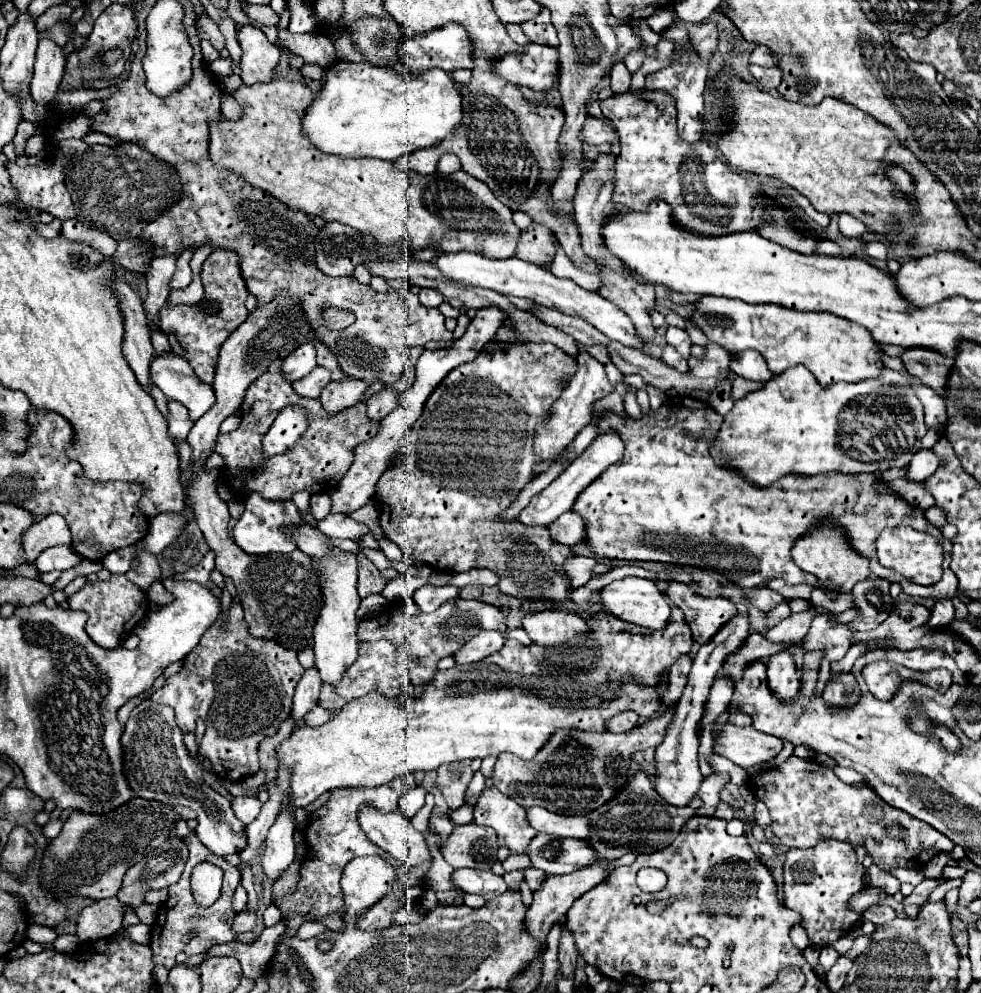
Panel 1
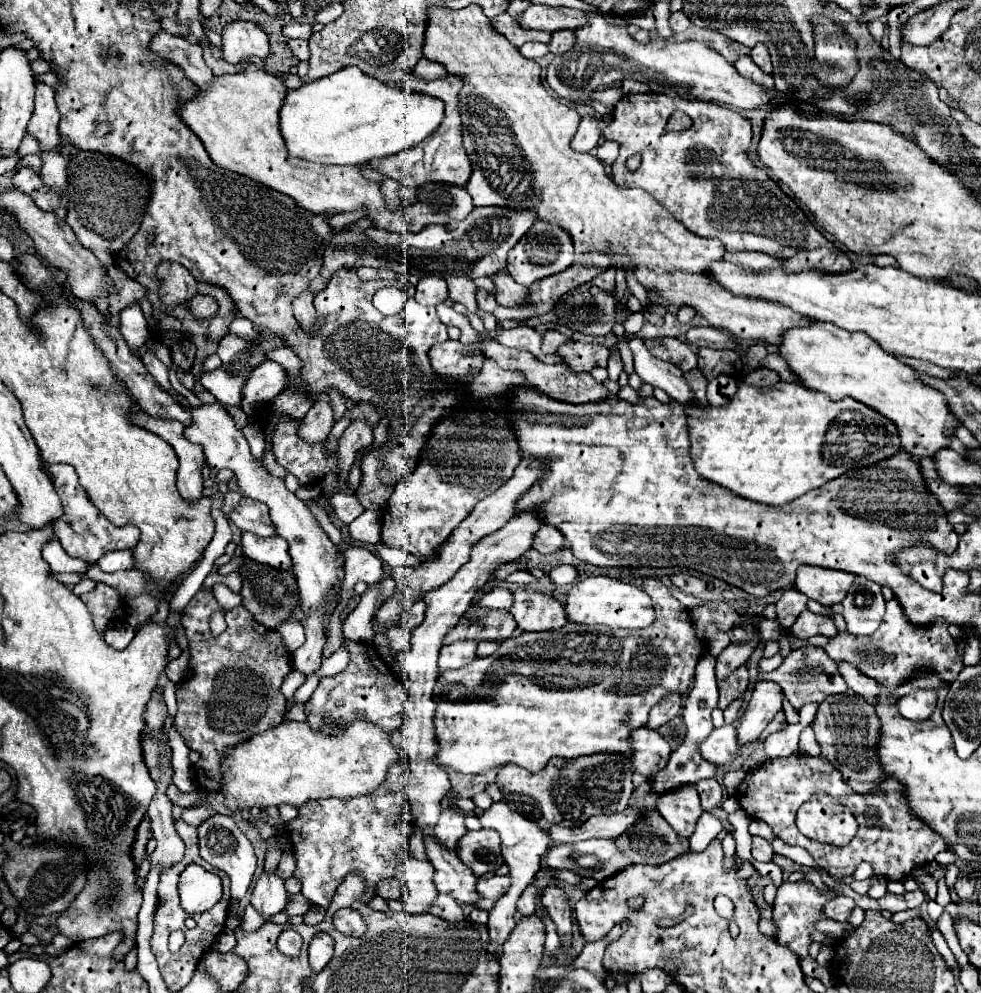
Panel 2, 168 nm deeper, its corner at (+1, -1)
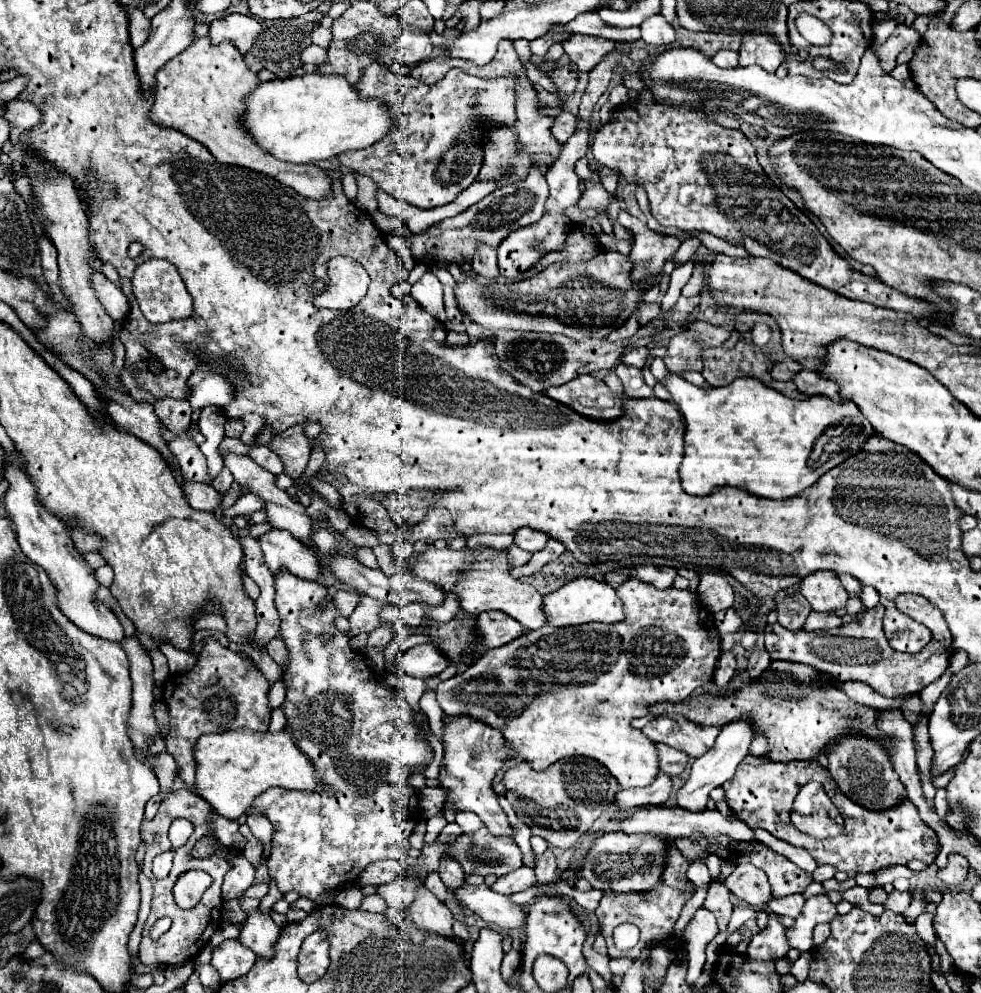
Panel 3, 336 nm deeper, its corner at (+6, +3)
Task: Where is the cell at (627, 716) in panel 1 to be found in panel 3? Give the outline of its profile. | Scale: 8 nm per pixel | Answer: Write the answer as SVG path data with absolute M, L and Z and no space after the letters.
M660 742L656 744L656 750L658 750L658 758L660 758L660 770L664 774L670 774L670 776L678 776L686 762L688 762L688 756L682 754L680 750L674 750L670 746L662 746Z

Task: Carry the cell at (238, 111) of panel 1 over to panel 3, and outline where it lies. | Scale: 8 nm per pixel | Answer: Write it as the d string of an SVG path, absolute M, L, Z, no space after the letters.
M128 8L128 14L130 14L130 44L134 48L140 48L148 38L148 18L134 8Z

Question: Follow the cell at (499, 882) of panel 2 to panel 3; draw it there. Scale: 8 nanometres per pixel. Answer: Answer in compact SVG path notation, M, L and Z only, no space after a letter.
M520 866L518 870L510 872L510 874L504 874L502 878L498 878L490 888L498 894L514 894L514 892L520 892L520 890L526 890L530 886L536 884L536 876L534 876L534 870L532 868L526 868L526 866Z

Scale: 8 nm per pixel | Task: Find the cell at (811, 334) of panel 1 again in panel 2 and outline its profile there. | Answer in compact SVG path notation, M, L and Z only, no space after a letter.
M813 320L811 326L791 328L779 346L779 354L789 362L793 372L801 376L807 388L823 392L831 396L831 400L845 396L855 398L883 414L897 428L901 448L915 458L933 458L939 450L949 448L949 438L953 438L961 426L961 420L955 418L939 390L923 384L911 366L887 354L865 334Z

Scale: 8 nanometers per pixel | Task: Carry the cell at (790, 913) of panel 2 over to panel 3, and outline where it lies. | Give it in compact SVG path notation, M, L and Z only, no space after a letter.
M770 914L768 926L752 938L746 954L750 958L758 958L758 960L764 960L764 958L778 960L778 958L786 956L788 950L790 950L790 944L786 942L786 928L782 926L778 914Z

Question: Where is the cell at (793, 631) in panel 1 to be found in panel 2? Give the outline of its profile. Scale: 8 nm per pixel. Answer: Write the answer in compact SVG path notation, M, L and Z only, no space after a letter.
M805 610L799 616L799 620L791 626L791 634L795 634L795 638L799 638L799 640L807 640L811 636L833 638L837 634L837 628L835 628L835 622L831 618L825 618L825 616L819 616L819 614Z

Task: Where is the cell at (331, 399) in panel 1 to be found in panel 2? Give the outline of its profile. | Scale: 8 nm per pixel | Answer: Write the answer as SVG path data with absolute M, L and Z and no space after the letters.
M317 400L311 406L311 410L305 414L305 418L301 420L301 424L297 428L297 434L305 442L315 444L315 442L323 442L331 428L333 428L331 404L327 400Z

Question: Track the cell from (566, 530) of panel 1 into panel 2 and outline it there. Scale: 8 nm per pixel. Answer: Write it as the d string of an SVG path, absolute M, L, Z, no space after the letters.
M543 524L533 536L533 548L541 554L551 554L551 552L557 552L561 548L563 540L565 538L559 534L559 530L553 530L553 526Z

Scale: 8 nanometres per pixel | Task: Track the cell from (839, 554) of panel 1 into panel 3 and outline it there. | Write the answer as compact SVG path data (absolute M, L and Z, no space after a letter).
M814 572L814 574L808 574L800 582L800 594L810 602L814 612L832 612L832 610L844 608L846 600L848 600L848 594L846 594L844 586L840 584L840 578L834 572Z

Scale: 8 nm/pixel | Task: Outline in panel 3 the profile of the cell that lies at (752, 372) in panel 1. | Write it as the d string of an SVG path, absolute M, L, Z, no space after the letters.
M764 322L756 324L756 326L752 328L752 342L754 342L754 346L756 346L756 348L762 348L762 346L768 342L770 332L772 332L772 330L770 330L768 324L764 324Z

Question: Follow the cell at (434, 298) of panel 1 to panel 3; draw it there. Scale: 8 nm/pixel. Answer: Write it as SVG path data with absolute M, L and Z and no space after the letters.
M428 270L412 286L412 298L420 304L422 310L432 314L436 320L446 322L446 312L444 312L444 302L442 302L442 284L434 272Z

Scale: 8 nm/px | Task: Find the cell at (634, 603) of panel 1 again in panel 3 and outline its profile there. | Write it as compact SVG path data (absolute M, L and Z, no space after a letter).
M578 576L570 580L560 590L544 596L544 610L550 626L578 626L586 622L622 622L622 602L616 594L616 588L608 582L600 582L592 576Z

